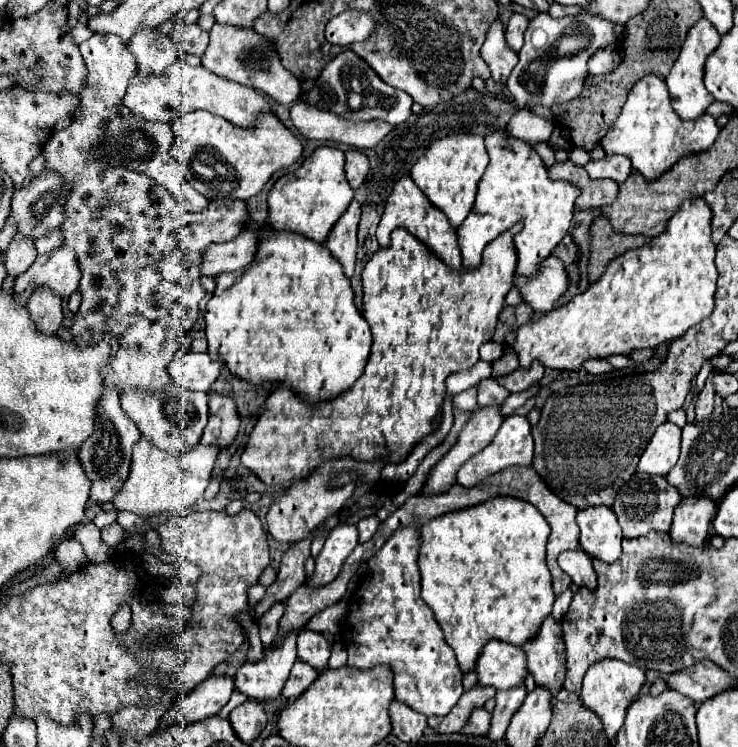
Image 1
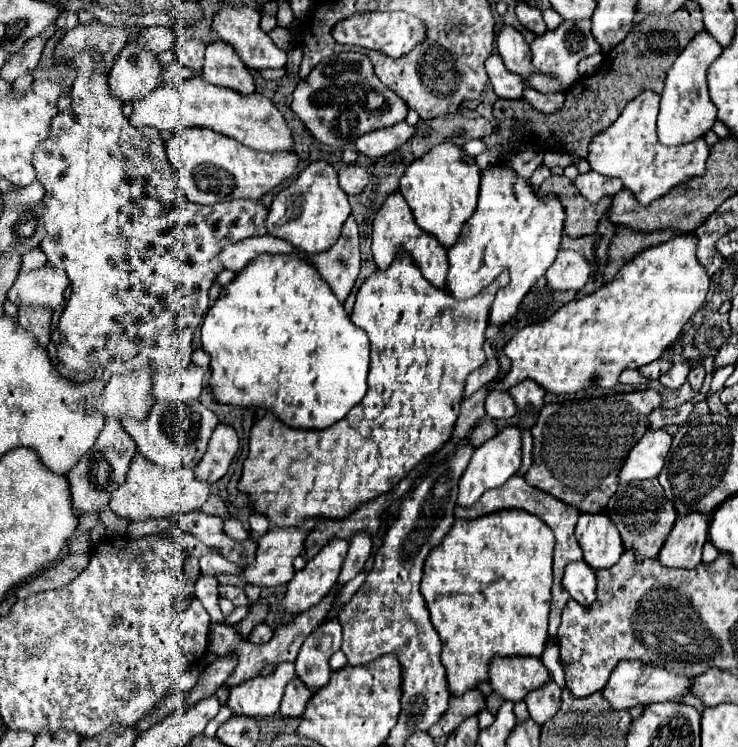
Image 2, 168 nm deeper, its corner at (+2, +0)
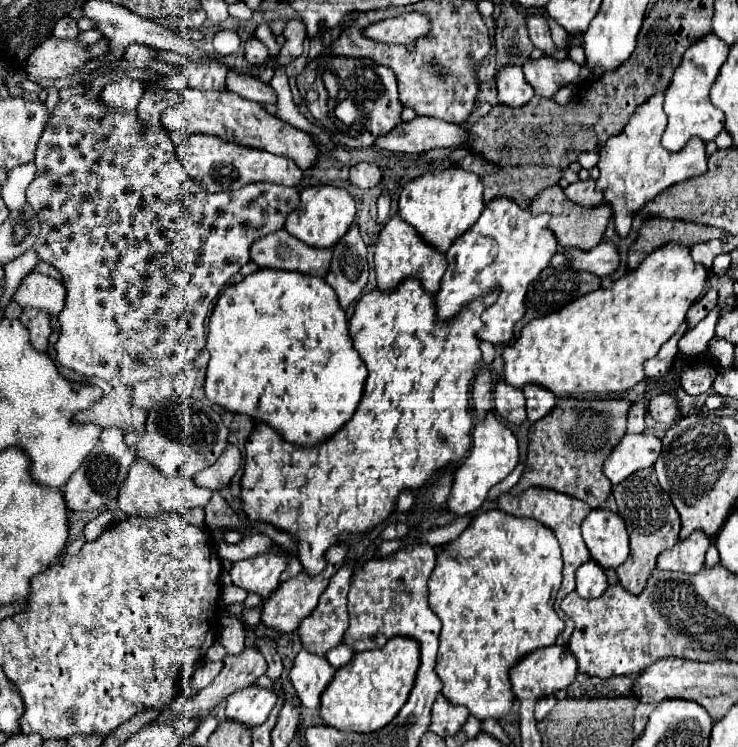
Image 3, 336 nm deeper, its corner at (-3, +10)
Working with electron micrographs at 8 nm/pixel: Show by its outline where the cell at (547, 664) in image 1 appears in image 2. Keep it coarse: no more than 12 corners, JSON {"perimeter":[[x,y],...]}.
{"perimeter":[[553,680],[525,696],[537,724],[553,718],[561,706],[561,688]]}

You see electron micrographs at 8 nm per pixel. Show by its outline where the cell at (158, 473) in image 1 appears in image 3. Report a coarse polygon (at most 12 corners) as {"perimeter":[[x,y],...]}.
{"perimeter":[[136,460],[118,492],[124,514],[206,506],[212,492]]}

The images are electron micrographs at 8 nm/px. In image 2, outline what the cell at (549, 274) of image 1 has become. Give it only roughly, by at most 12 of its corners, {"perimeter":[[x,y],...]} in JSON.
{"perimeter":[[559,250],[545,278],[549,290],[581,290],[589,262]]}

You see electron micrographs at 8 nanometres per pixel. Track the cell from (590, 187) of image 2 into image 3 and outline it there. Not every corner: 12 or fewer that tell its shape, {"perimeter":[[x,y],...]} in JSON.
{"perimeter":[[578,180],[564,188],[570,202],[584,208],[602,204],[594,180]]}

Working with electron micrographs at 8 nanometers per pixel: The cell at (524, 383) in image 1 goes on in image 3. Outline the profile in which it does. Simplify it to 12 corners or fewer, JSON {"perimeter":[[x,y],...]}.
{"perimeter":[[526,386],[528,422],[544,418],[556,396],[542,386]]}

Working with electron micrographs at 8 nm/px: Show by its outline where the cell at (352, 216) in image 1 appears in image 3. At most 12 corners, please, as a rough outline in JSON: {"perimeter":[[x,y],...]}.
{"perimeter":[[350,228],[326,282],[344,310],[368,282],[366,244]]}

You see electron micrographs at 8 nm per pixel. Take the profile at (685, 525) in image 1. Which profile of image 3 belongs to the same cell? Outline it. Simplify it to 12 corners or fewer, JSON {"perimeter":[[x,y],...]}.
{"perimeter":[[694,532],[658,556],[656,568],[696,574],[710,538]]}

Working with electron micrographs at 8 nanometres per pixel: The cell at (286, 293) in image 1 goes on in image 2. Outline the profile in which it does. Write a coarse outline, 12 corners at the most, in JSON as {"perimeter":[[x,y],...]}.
{"perimeter":[[301,252],[261,254],[205,314],[219,402],[327,428],[369,338]]}

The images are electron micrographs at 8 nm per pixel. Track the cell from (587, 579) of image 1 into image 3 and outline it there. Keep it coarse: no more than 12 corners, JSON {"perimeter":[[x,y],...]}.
{"perimeter":[[596,562],[576,572],[576,592],[600,598],[608,588],[606,572]]}

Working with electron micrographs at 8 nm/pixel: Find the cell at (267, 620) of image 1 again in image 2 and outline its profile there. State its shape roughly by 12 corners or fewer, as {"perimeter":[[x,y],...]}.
{"perimeter":[[259,624],[249,642],[269,642],[273,628],[267,624]]}

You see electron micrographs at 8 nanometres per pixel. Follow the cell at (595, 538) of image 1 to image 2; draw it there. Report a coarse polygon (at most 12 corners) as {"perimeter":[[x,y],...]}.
{"perimeter":[[603,512],[581,514],[575,538],[593,570],[611,568],[625,550]]}

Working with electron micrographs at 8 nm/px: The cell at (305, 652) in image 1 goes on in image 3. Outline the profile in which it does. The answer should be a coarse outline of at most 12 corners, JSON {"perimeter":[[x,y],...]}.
{"perimeter":[[300,650],[290,680],[306,708],[318,708],[334,678],[324,656]]}

